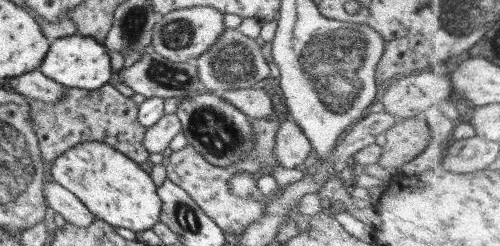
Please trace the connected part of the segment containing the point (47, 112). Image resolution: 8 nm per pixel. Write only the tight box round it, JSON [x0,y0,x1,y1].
[28,84,149,166]

